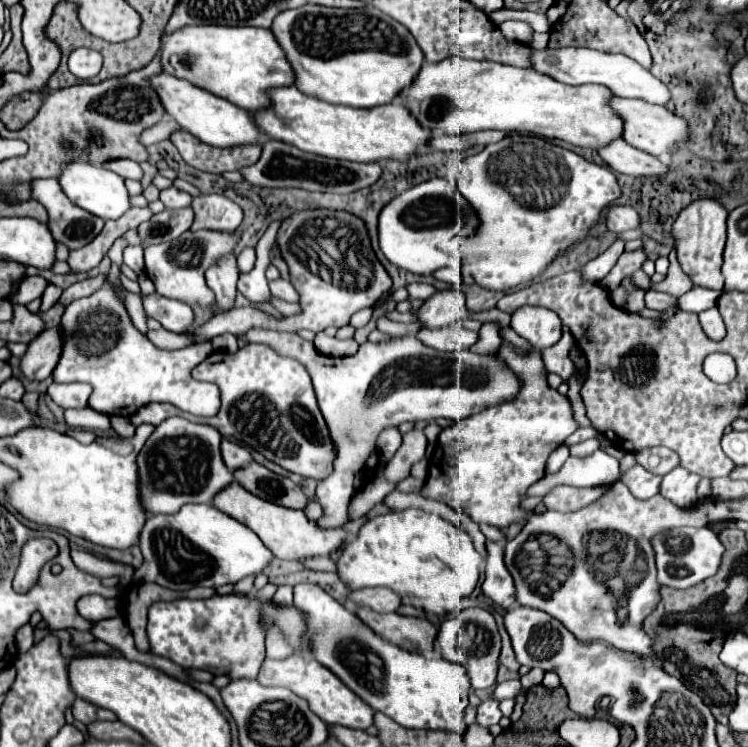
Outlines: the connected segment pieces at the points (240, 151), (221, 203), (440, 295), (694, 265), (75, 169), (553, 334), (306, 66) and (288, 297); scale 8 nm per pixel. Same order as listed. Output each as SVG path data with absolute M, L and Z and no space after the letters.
M177 131L169 137L173 145L179 149L183 161L195 169L203 169L207 173L223 173L237 171L245 165L253 165L259 161L261 147L259 145L243 145L231 149L211 147L187 131Z
M201 195L193 199L195 221L191 229L211 231L235 231L243 221L243 211L237 203L223 195Z
M437 291L423 303L423 309L415 311L415 317L423 329L441 329L457 323L463 317L463 309L465 297L461 291Z
M701 197L697 201L689 203L673 221L671 235L675 239L675 251L677 251L679 265L681 265L683 273L699 287L707 287L707 289L715 289L715 291L723 289L725 277L721 273L721 265L723 265L727 217L729 217L729 211L725 209L723 203L719 203L717 199L711 199L711 197Z
M75 161L69 163L61 177L59 183L65 191L65 195L79 207L83 207L85 211L101 217L101 219L119 219L125 211L131 209L131 201L129 201L129 193L125 187L125 179L119 177L113 171L107 171L99 165L91 165L91 163L83 163L83 161Z
M519 307L511 317L511 327L535 349L547 349L561 339L559 315L543 307Z
M303 5L279 13L271 27L295 69L295 87L327 103L349 107L379 107L405 91L423 65L423 53L413 35L375 7L329 9Z
M277 279L277 281L273 281L269 287L271 287L273 297L277 297L277 299L283 299L283 301L287 301L287 303L297 303L297 301L299 301L299 293L295 291L295 287L293 287L289 281Z

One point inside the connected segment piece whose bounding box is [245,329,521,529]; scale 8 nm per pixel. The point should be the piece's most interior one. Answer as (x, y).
(383, 385)

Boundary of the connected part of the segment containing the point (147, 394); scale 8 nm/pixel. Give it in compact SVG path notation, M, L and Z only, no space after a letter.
M103 285L97 289L93 295L75 299L67 305L61 321L61 339L63 339L63 349L57 367L53 369L53 381L55 383L73 383L73 381L83 381L93 387L91 397L89 397L89 407L105 413L105 415L121 415L121 417L133 417L135 411L149 403L173 403L181 411L201 415L201 417L211 417L219 411L219 387L213 383L201 383L191 377L191 369L199 365L207 355L213 353L211 341L201 341L195 345L189 345L179 351L161 351L157 349L143 333L135 329L131 323L131 317L123 305L123 297L117 289L111 289L109 285Z

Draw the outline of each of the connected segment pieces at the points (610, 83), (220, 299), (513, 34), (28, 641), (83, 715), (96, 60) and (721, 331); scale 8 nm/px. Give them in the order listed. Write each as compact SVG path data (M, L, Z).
M541 49L533 51L531 55L533 69L539 73L545 73L557 81L563 81L567 85L585 85L585 83L599 83L607 85L617 97L627 97L627 99L643 99L653 105L667 105L671 101L671 91L667 85L663 85L657 77L653 77L647 69L631 61L629 57L623 55L611 55L603 51L591 51L591 49Z
M235 255L219 257L205 273L207 287L215 293L217 305L223 311L229 311L233 307L235 291L237 291L237 287L235 287L237 277L239 277L239 269L237 269L237 257Z
M506 20L498 27L503 31L503 35L505 35L505 37L515 39L515 41L521 41L521 43L525 43L525 41L527 41L527 37L531 35L531 27L529 27L528 23L523 21Z
M23 625L21 629L17 629L15 639L19 641L19 653L27 653L33 647L33 627Z
M77 697L77 699L73 701L71 713L73 713L73 717L75 717L77 721L81 721L81 723L85 723L85 725L93 723L95 719L99 719L99 717L97 717L97 707L91 705L89 701L81 699L81 697Z
M79 48L71 53L68 67L77 78L89 79L97 75L102 68L101 54L89 48Z
M717 307L701 311L699 321L701 321L701 327L707 333L707 337L711 337L713 341L721 341L725 337L725 325L723 325L723 319L721 319Z

